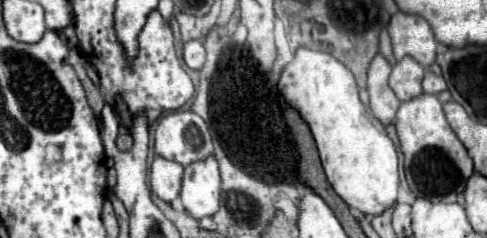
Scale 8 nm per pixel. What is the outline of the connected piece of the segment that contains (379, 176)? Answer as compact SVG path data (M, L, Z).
M297 49L295 59L281 71L281 95L309 123L325 175L335 193L365 215L381 215L395 205L399 193L399 155L385 125L363 107L353 73L331 53Z

